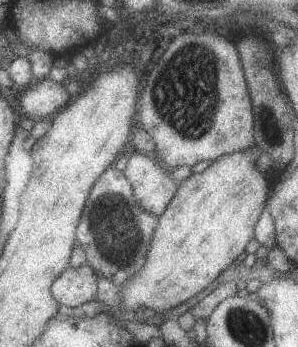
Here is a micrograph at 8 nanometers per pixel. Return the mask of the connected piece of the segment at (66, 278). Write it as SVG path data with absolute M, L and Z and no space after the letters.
M88 263L69 266L57 278L54 293L60 305L77 307L93 300L97 293L97 271Z

